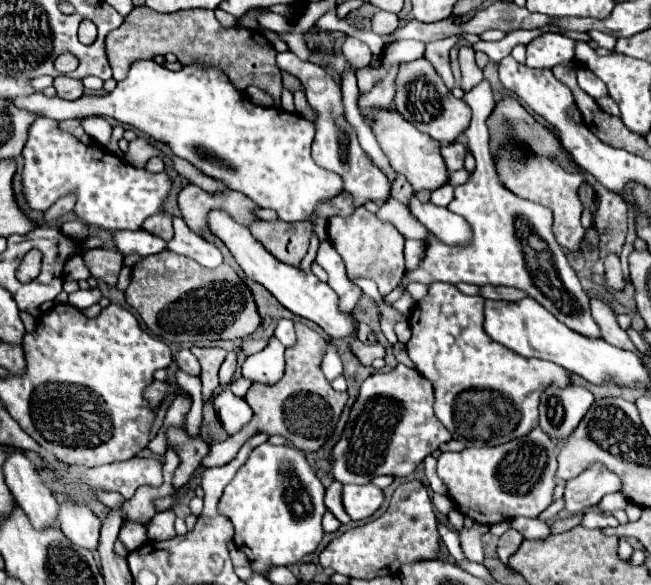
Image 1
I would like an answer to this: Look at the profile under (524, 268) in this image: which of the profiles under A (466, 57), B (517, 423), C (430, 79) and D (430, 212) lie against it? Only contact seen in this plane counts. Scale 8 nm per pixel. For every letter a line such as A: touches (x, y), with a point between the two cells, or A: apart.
A: touches (475, 86)
B: touches (442, 281)
C: touches (470, 119)
D: touches (465, 221)

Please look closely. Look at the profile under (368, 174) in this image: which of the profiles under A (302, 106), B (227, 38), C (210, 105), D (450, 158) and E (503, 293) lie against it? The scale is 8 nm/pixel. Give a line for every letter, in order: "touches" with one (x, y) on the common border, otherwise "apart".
A: touches (306, 99)
B: touches (277, 63)
C: touches (320, 165)
D: apart
E: apart

